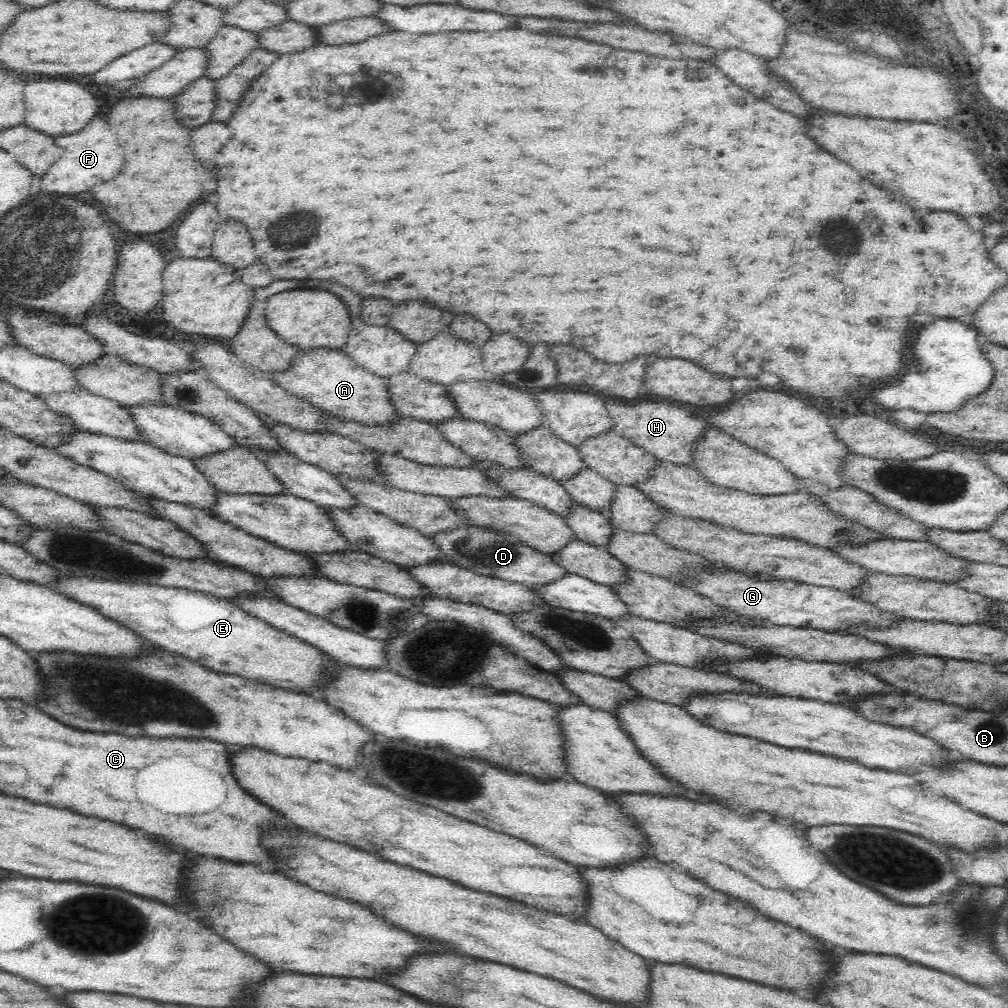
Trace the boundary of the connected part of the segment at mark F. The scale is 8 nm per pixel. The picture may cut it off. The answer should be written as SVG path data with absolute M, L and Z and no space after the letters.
M100 118L90 120L86 128L82 128L76 134L70 136L58 136L54 138L56 146L62 146L66 152L64 156L42 176L42 188L46 192L56 194L80 194L90 190L96 184L104 184L106 180L112 180L124 166L124 154L118 146L118 138L112 134L110 126L102 122Z

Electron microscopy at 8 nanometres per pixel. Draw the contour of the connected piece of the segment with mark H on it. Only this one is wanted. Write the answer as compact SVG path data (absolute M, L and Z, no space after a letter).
M642 402L626 406L626 418L618 416L618 424L614 418L614 431L620 437L654 456L658 461L668 461L679 465L689 465L692 462L692 448L700 441L706 430L702 418L690 415L688 411L670 406L664 402Z

